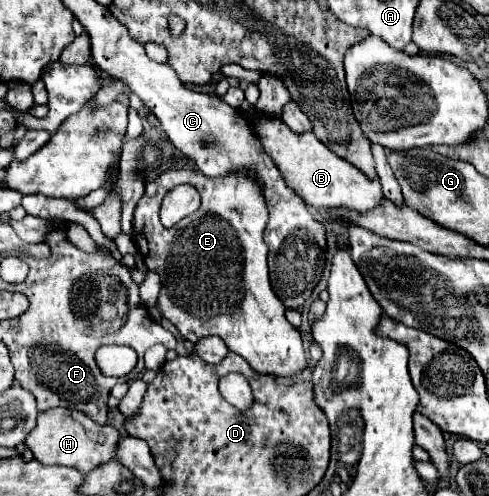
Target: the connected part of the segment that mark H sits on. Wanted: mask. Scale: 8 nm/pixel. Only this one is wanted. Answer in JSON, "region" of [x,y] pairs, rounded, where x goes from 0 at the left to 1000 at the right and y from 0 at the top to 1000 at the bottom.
{"region":[[[108,821],[104,829],[88,829],[76,841],[76,861],[55,877],[51,893],[67,909],[67,921],[88,938],[137,938],[153,942],[166,954],[182,954],[207,933],[219,933],[235,921],[239,893],[247,877],[243,869],[215,853],[202,857],[166,829],[133,825],[133,821]]]}

